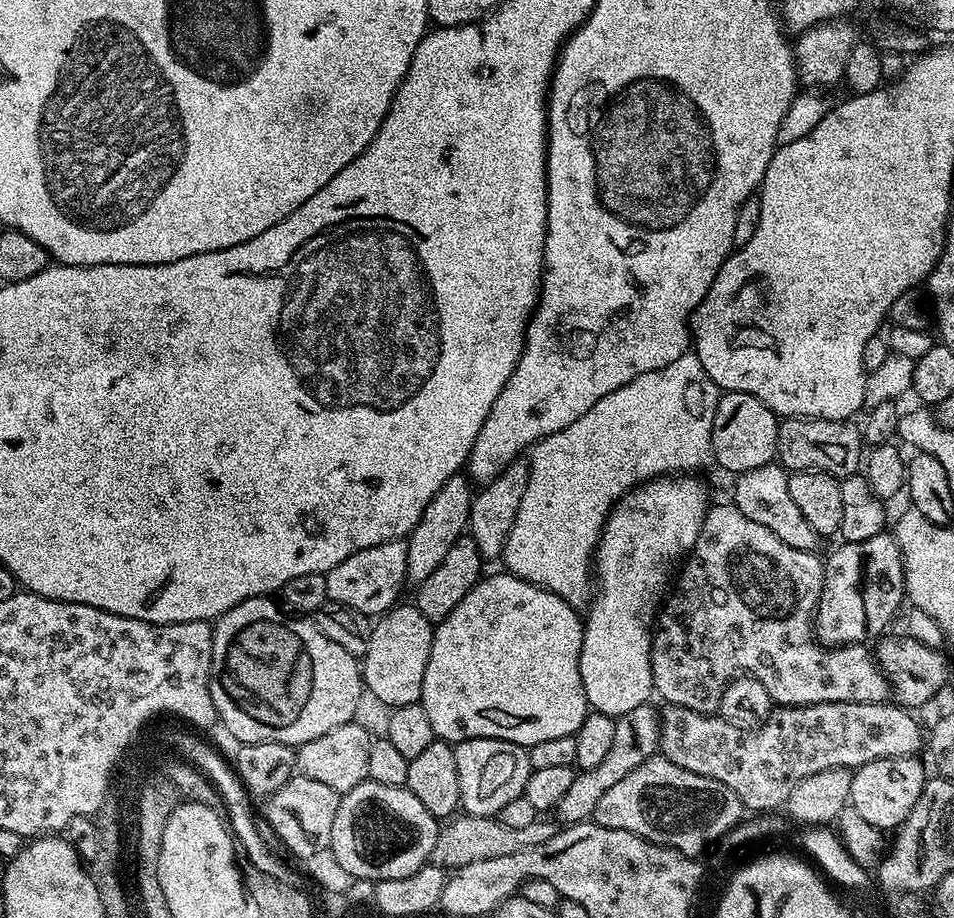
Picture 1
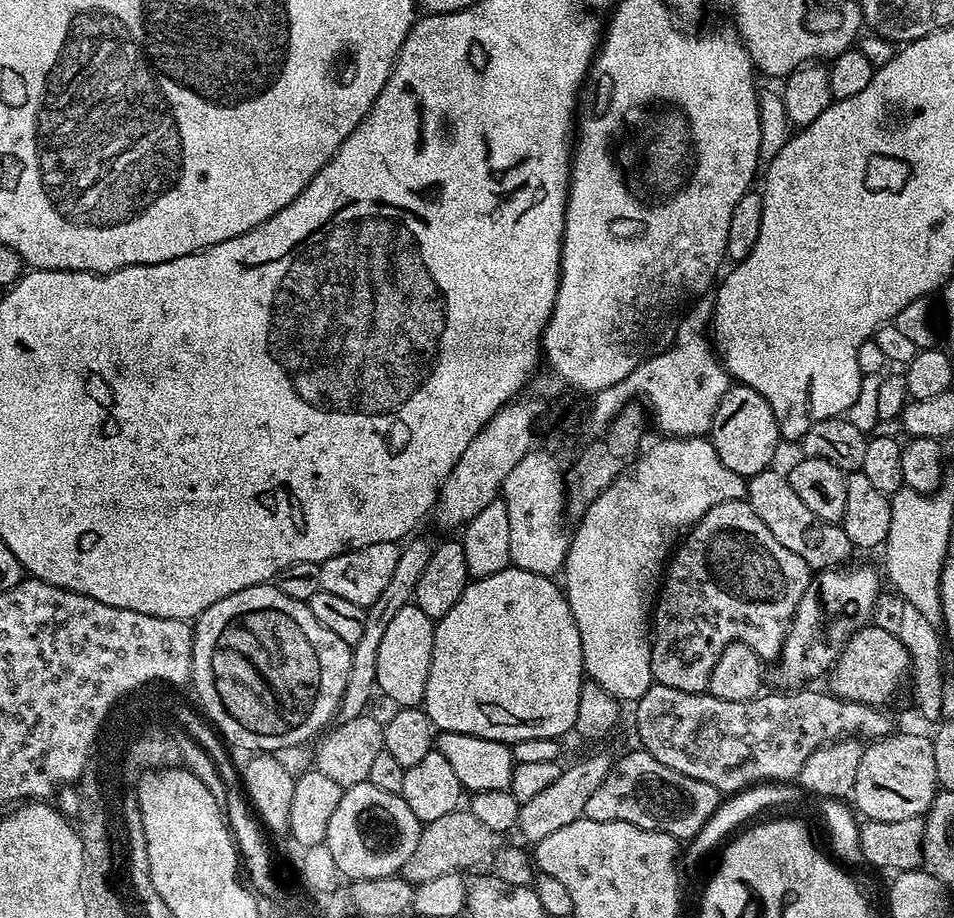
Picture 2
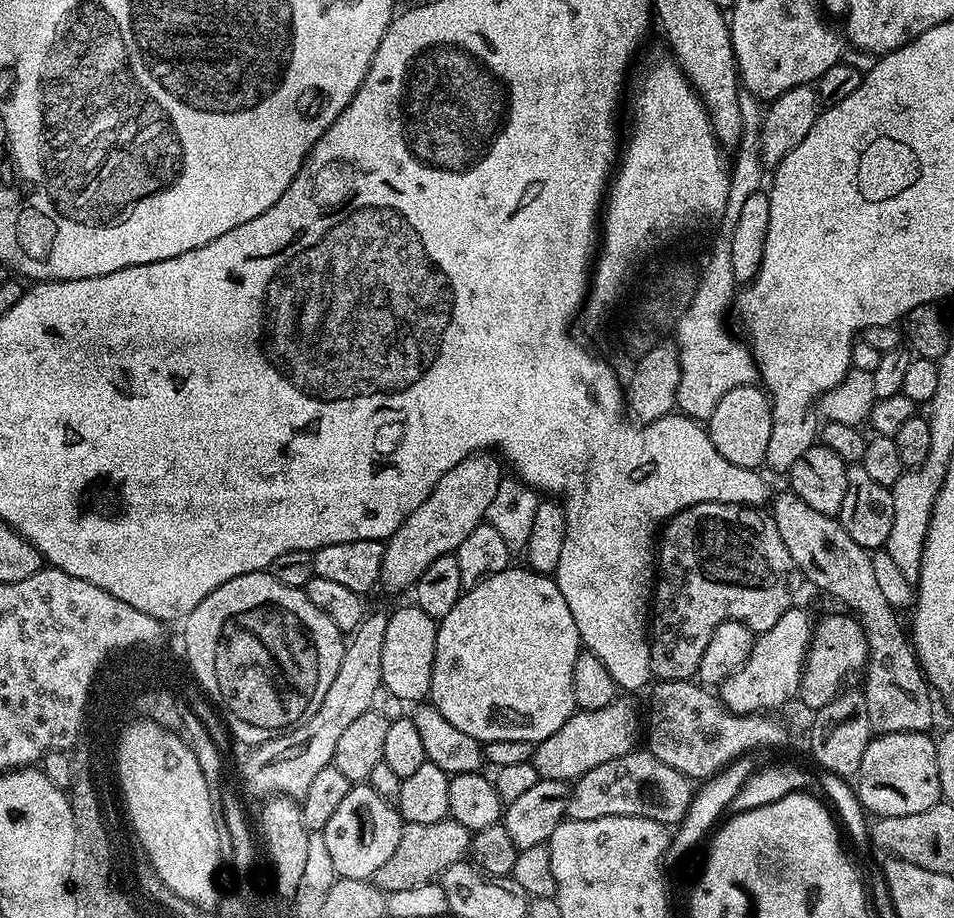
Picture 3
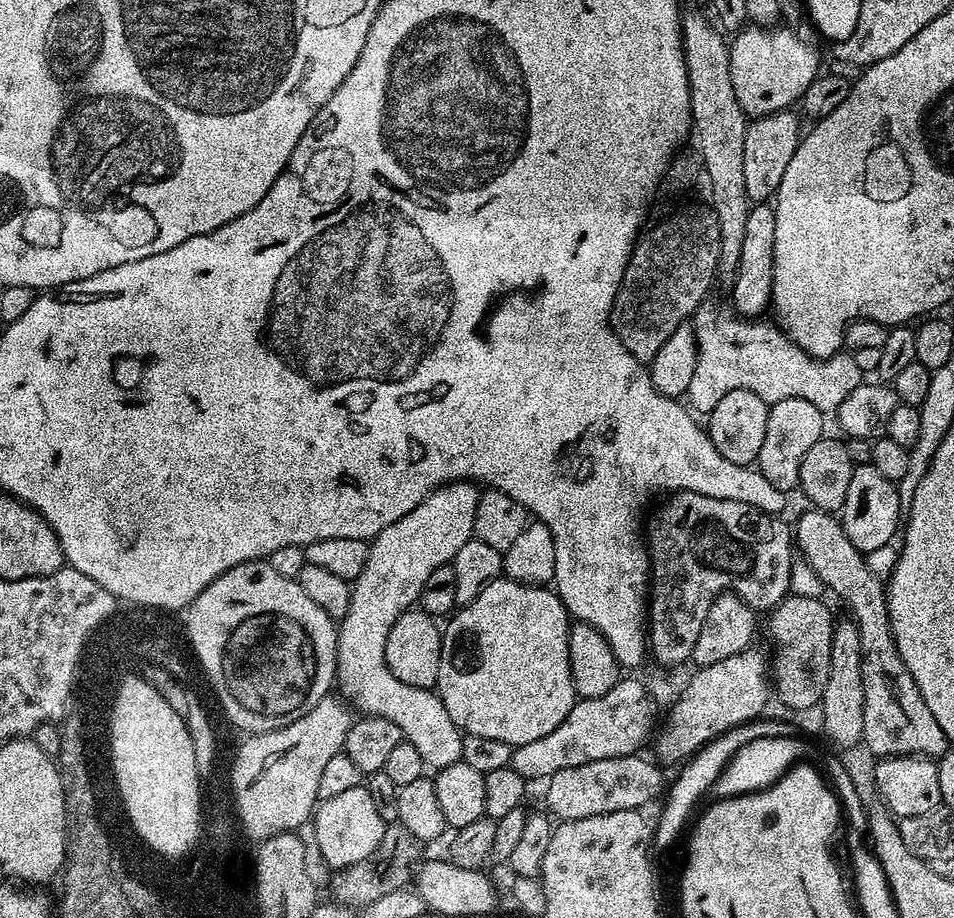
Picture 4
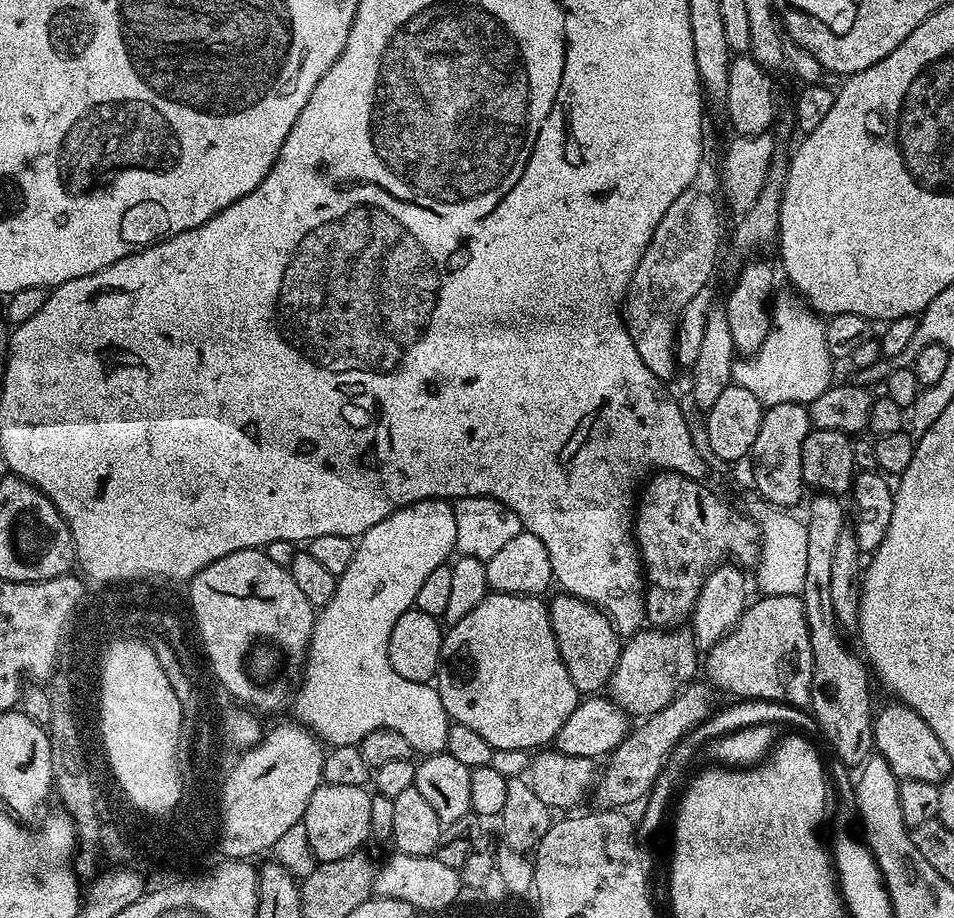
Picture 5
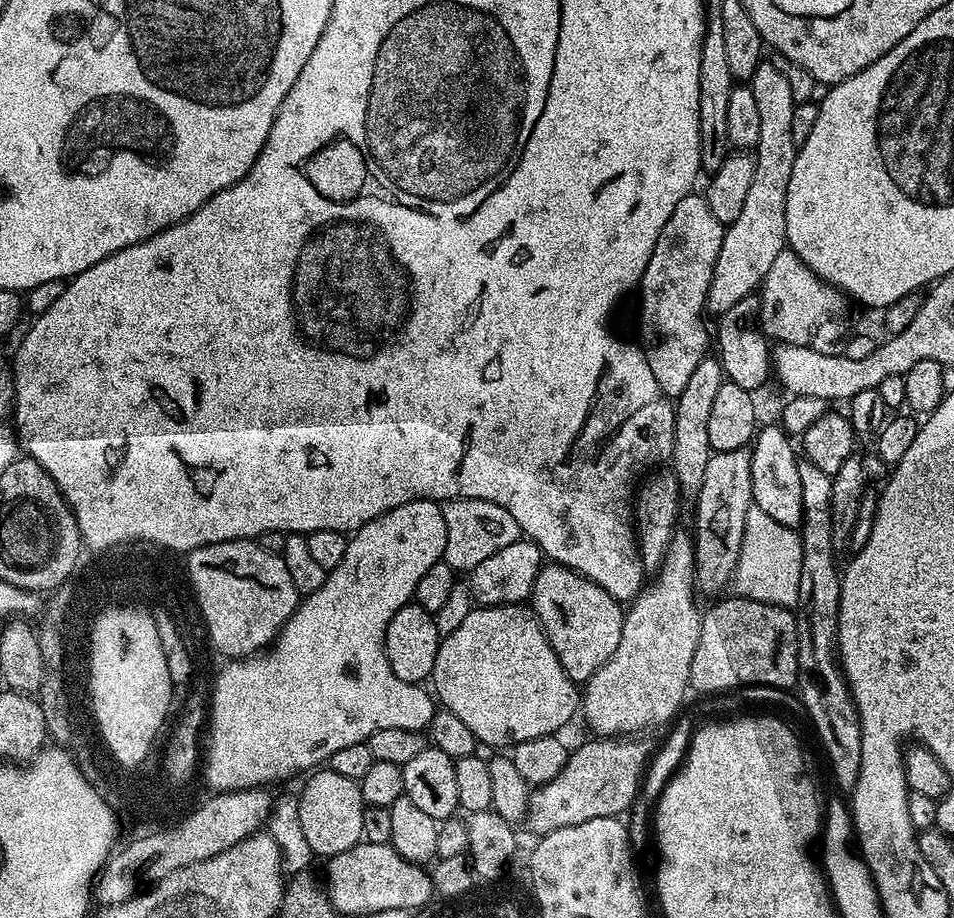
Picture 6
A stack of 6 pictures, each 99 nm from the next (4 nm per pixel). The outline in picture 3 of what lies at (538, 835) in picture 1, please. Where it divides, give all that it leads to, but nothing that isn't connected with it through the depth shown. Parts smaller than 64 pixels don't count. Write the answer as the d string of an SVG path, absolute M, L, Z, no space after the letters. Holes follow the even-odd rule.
M451 818L429 824L405 823L402 838L398 838L398 850L378 866L374 883L384 893L398 890L414 890L414 886L433 883L443 877L450 866L461 863L469 855L473 833L466 826Z

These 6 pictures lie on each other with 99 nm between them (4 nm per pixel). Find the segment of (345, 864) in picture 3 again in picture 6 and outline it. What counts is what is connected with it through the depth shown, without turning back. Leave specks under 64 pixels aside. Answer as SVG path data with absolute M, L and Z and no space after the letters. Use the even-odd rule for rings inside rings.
M331 770L313 771L308 778L304 789L298 792L298 819L302 821L302 831L306 833L306 842L310 842L313 857L331 858L361 843L364 840L362 814L366 805L359 783Z

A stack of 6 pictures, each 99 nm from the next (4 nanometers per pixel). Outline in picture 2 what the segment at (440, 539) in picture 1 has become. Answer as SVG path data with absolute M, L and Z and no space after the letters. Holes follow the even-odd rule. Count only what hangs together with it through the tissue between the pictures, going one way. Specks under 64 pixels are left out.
M412 538L401 547L398 566L394 569L394 575L390 577L390 582L386 590L367 608L366 630L362 630L362 639L357 644L352 645L352 665L350 666L350 678L344 691L344 700L340 704L338 713L341 721L349 720L355 716L365 715L368 699L376 688L376 666L378 664L378 645L382 642L382 634L386 634L386 626L393 620L394 614L402 610L402 606L413 603L418 578L422 578L422 570L426 570L426 562L430 562L430 554L433 550L431 543L424 540Z

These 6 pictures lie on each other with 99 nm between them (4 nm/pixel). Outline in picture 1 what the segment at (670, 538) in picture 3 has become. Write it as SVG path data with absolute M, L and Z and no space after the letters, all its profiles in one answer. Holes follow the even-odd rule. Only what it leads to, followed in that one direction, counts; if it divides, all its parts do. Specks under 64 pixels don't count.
M731 502L725 504L713 503L704 515L702 530L698 534L698 542L694 542L674 580L674 587L667 593L662 607L658 612L658 619L652 634L652 687L657 697L664 699L665 705L673 704L690 710L698 710L709 714L715 713L720 706L720 699L728 683L736 679L738 674L754 677L770 694L773 705L797 708L803 704L821 704L822 702L870 702L883 704L889 699L890 685L884 672L876 662L875 655L867 652L864 644L842 644L839 646L825 646L814 635L814 621L816 607L820 601L820 591L824 585L824 560L816 552L794 550L794 546L786 546L778 534L766 530L758 522L746 518L742 510L738 510Z

